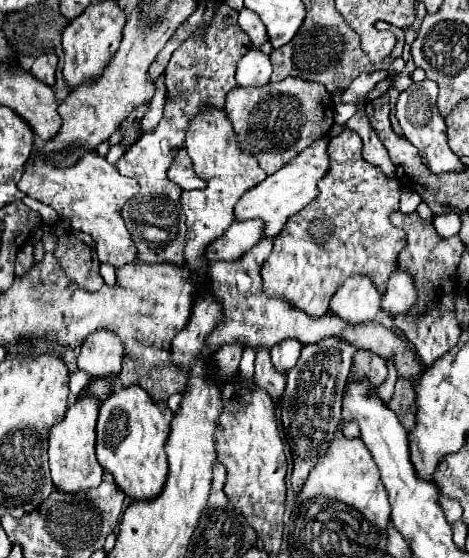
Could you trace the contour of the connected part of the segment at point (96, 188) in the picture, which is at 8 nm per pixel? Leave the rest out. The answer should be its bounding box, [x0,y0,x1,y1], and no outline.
[18,151,140,269]

